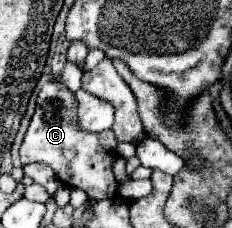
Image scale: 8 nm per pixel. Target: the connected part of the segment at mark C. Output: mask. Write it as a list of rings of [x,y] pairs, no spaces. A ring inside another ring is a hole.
[[[48,82],[36,100],[36,112],[20,148],[22,164],[44,162],[48,164],[60,182],[70,188],[84,190],[92,200],[112,198],[116,194],[116,178],[112,174],[112,160],[116,158],[116,138],[112,130],[100,134],[82,132],[76,126],[76,98],[60,82]]]

